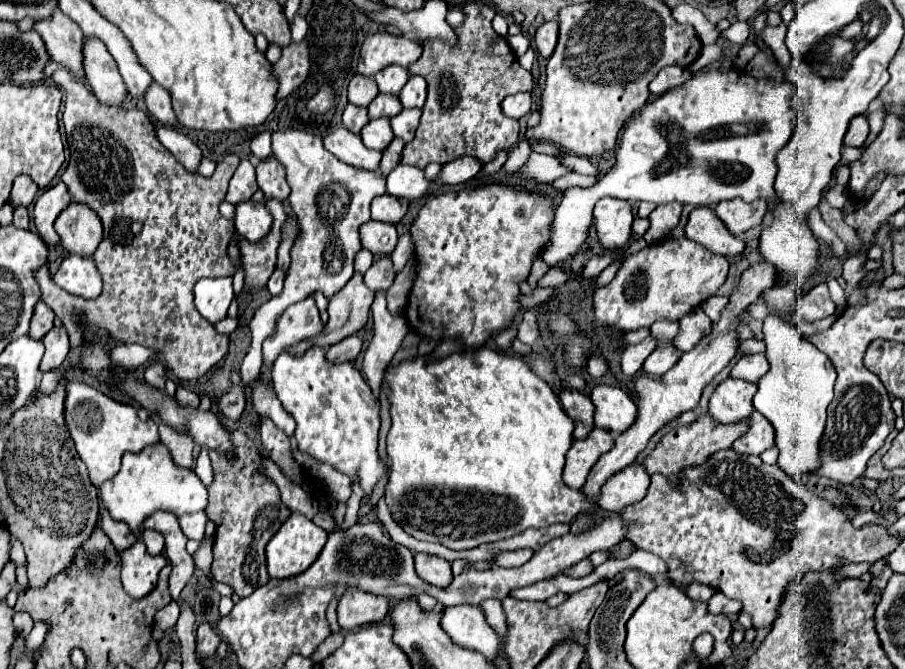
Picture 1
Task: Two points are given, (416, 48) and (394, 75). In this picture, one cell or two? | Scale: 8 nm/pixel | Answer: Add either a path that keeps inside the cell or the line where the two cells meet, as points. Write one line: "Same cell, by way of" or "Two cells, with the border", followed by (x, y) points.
Two cells, with the border (375, 76), (378, 71), (381, 71), (382, 69), (384, 69), (384, 67), (389, 67), (390, 65), (400, 65), (400, 67), (408, 68)

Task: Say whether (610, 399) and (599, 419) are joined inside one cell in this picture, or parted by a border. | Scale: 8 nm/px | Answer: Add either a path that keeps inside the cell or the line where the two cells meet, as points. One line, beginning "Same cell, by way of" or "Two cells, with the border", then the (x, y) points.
Same cell, by way of (606, 407)

